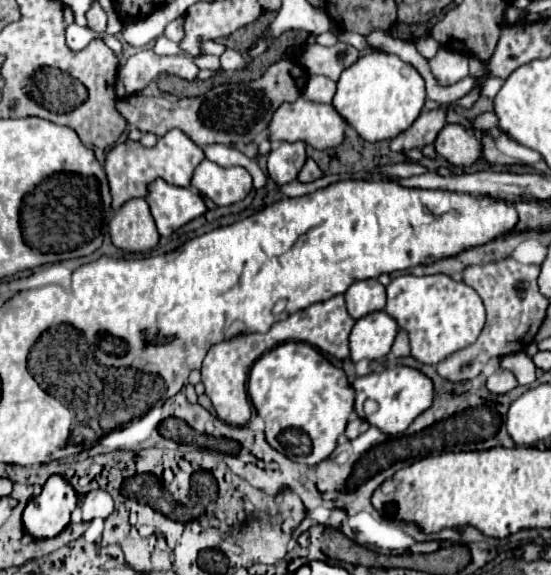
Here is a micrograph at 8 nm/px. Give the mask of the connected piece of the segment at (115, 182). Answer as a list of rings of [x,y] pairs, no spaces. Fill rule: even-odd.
[[[181,129],[169,131],[165,137],[159,139],[159,143],[151,149],[143,147],[137,141],[125,141],[109,151],[105,161],[105,171],[109,177],[111,197],[113,197],[113,209],[121,207],[125,201],[147,195],[147,185],[155,181],[157,177],[165,179],[171,185],[177,187],[189,187],[195,167],[205,159],[205,153],[199,145],[195,145]]]

